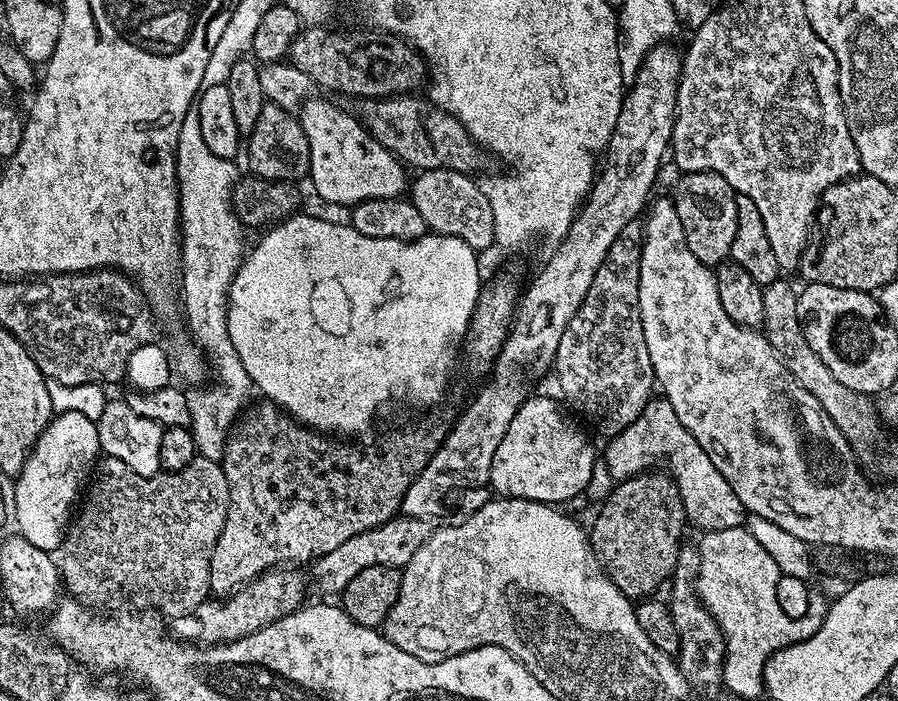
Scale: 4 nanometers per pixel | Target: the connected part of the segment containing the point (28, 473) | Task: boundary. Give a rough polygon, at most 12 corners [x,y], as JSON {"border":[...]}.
{"border":[[53,415],[10,496],[19,535],[64,543],[101,455],[97,421]]}

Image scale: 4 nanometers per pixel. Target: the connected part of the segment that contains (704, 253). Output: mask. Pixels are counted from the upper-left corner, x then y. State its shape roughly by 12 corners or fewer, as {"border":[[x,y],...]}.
{"border":[[709,170],[681,175],[672,201],[690,252],[731,257],[738,194]]}

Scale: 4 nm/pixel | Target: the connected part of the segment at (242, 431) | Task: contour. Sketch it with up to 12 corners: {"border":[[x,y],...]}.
{"border":[[271,402],[236,420],[220,598],[400,512],[438,421],[365,452]]}

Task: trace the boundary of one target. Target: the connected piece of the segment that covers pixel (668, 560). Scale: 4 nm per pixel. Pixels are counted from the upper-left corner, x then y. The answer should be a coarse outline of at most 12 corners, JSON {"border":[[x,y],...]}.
{"border":[[672,476],[619,481],[592,551],[629,598],[671,581],[685,539]]}

